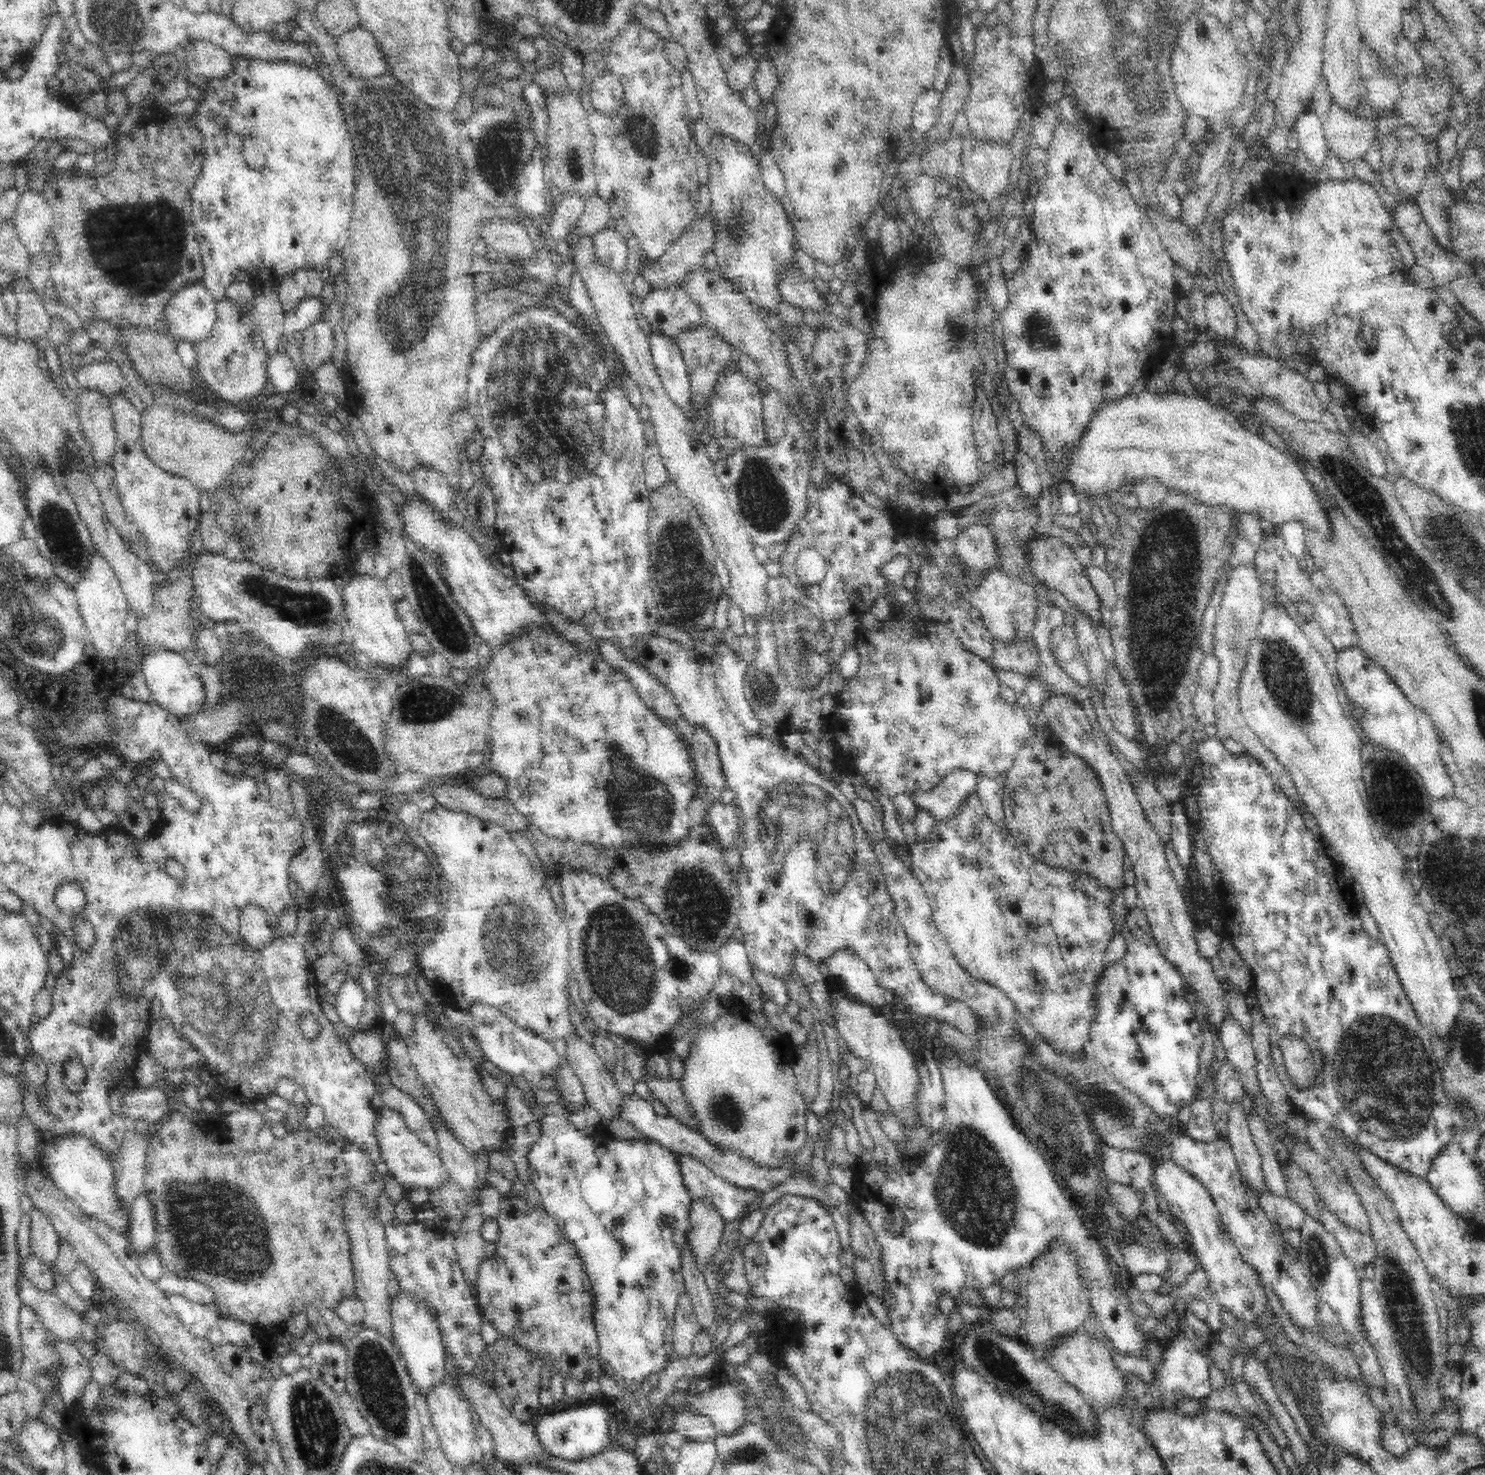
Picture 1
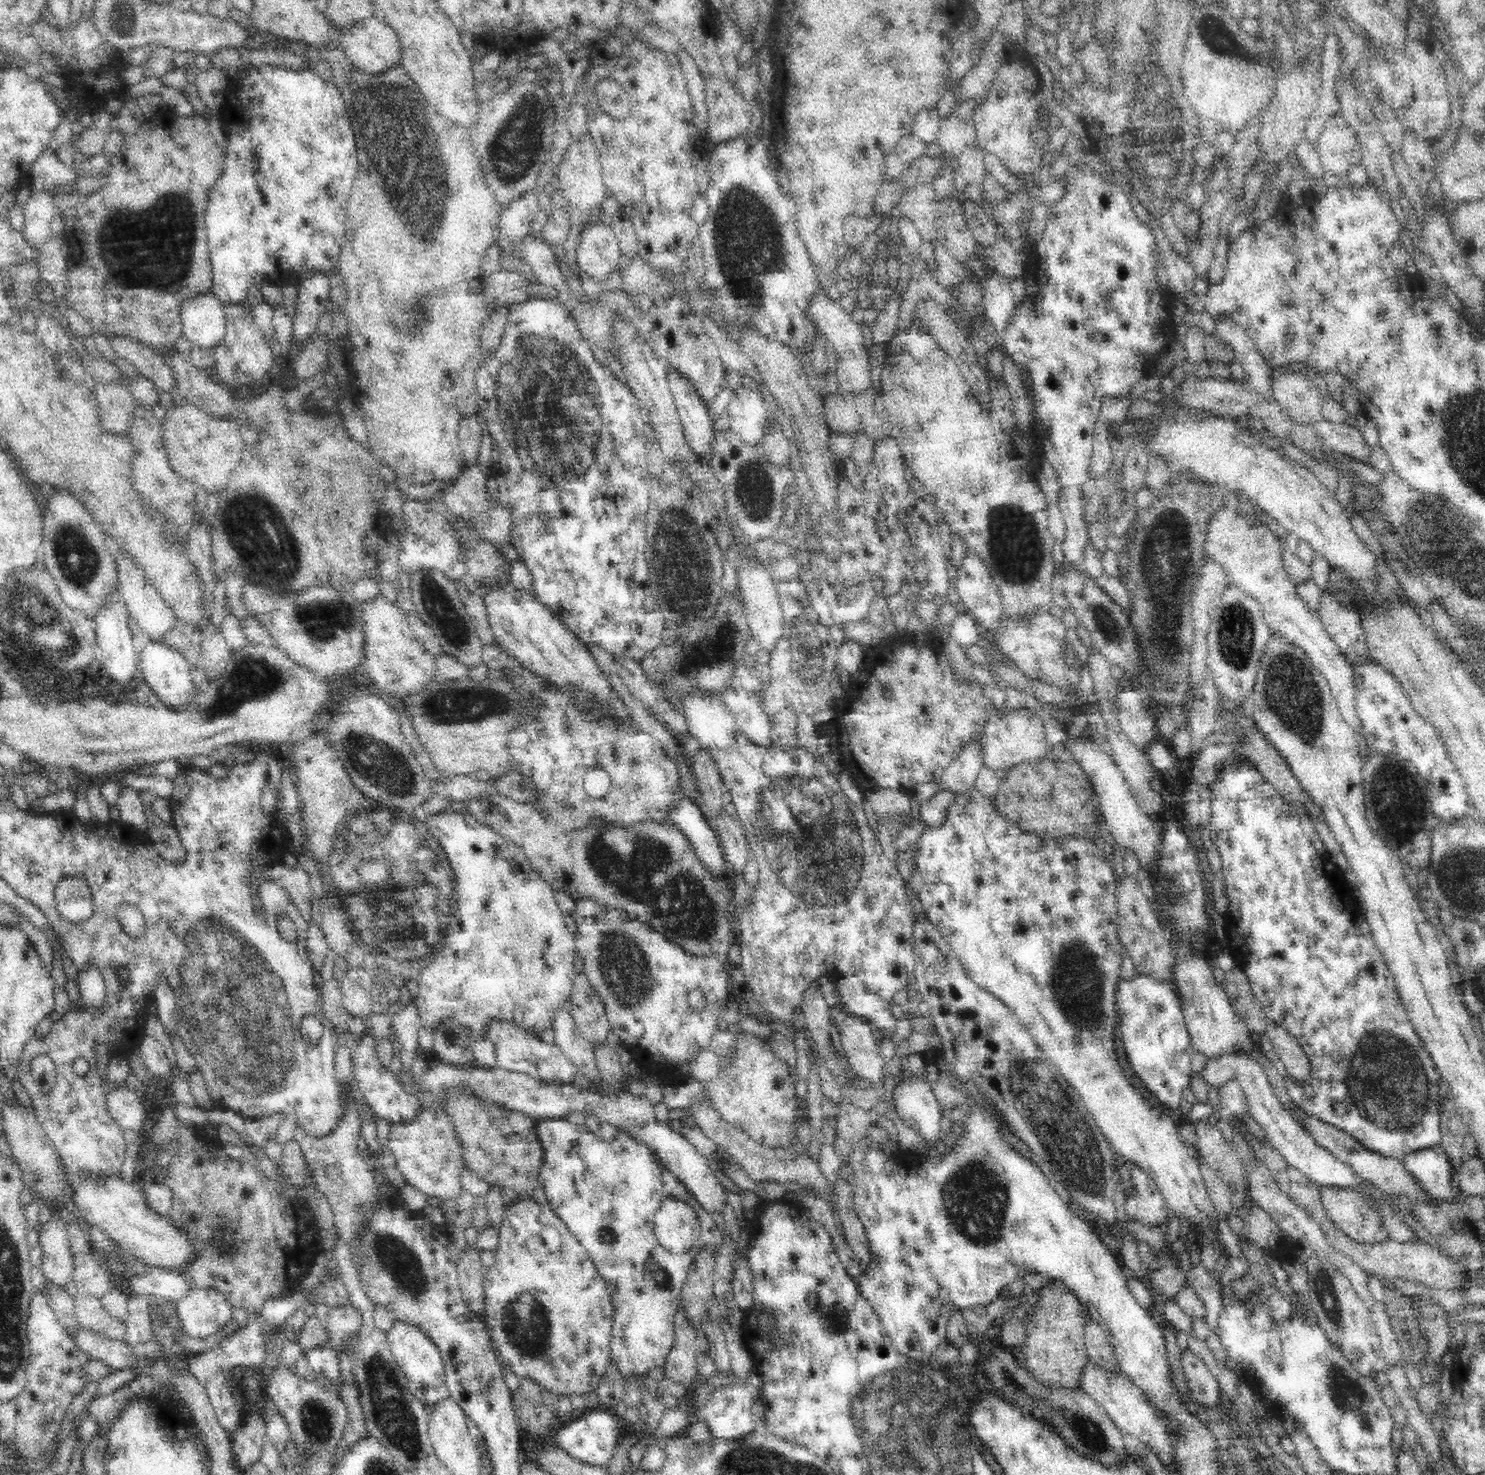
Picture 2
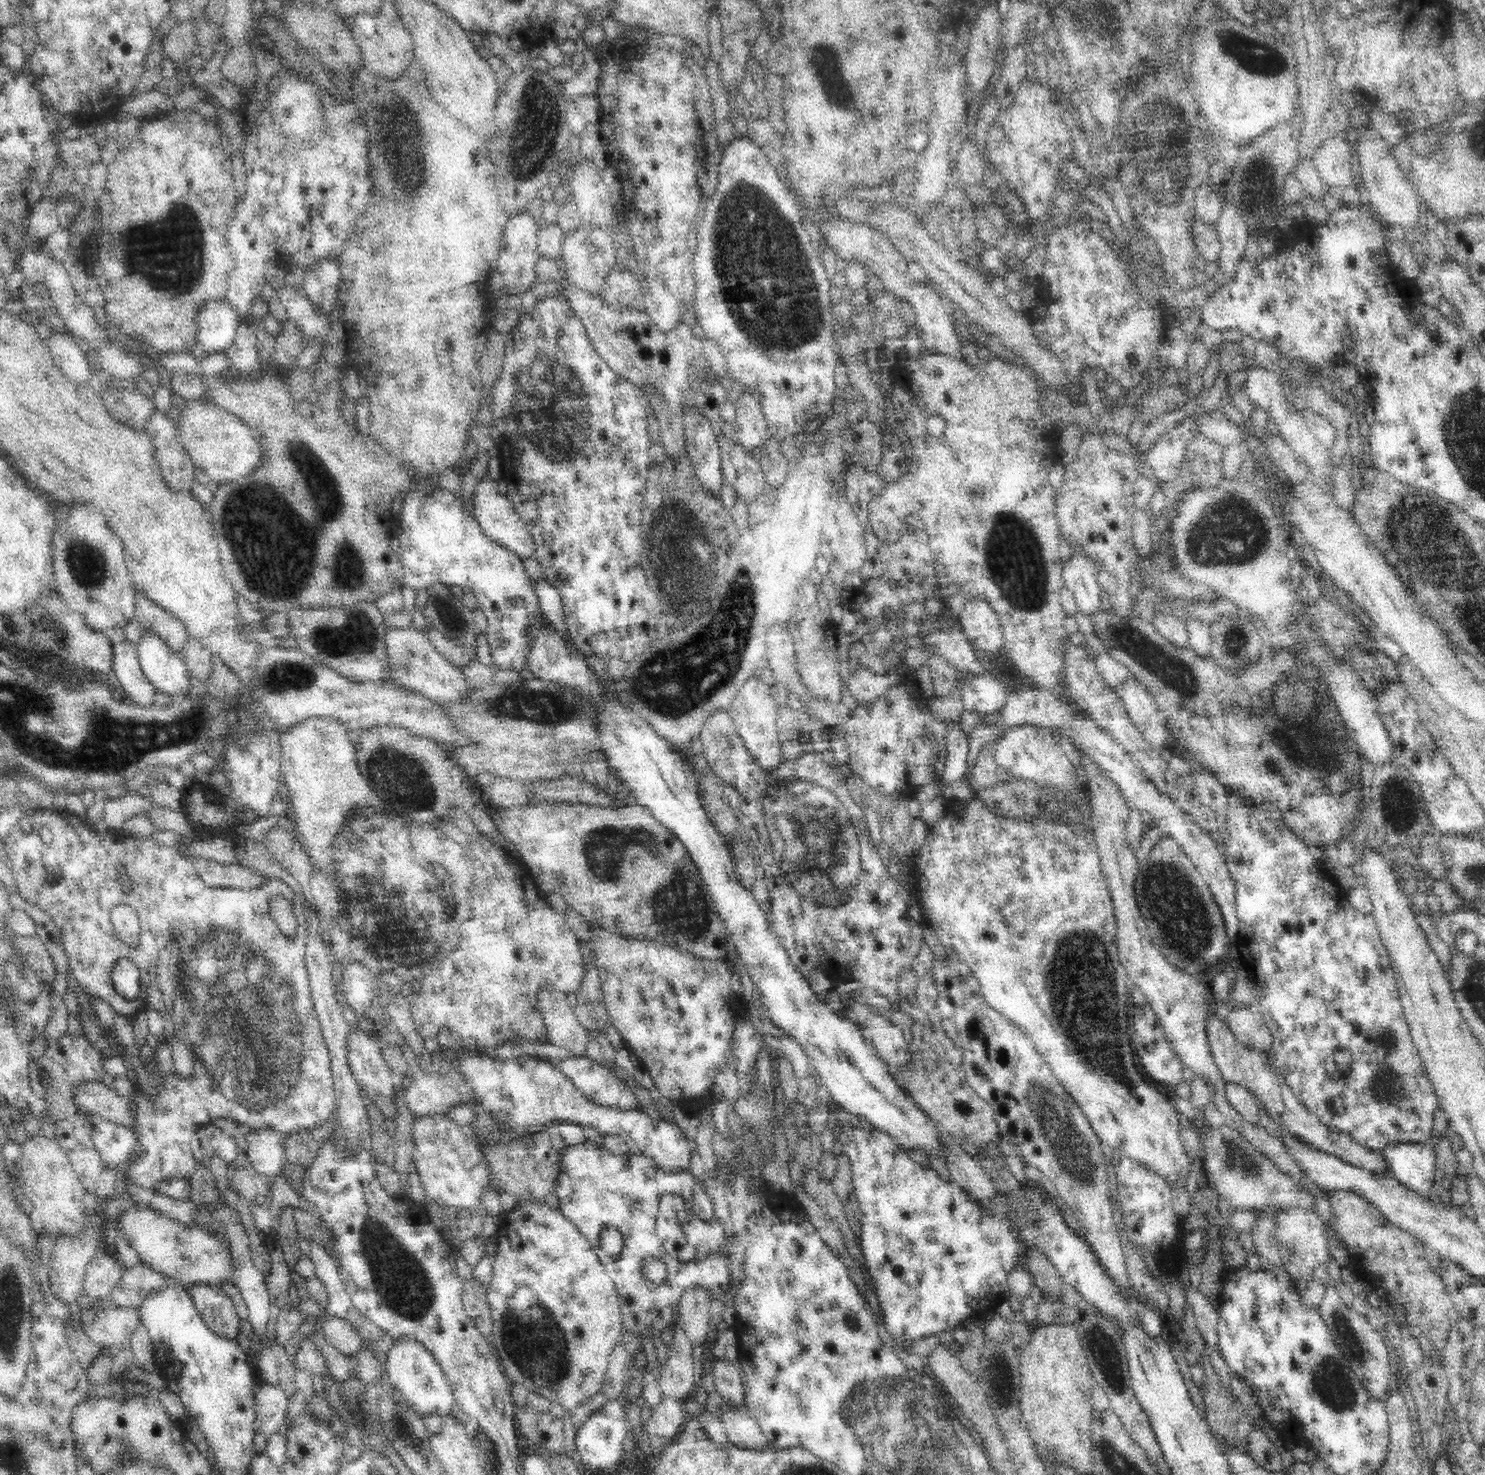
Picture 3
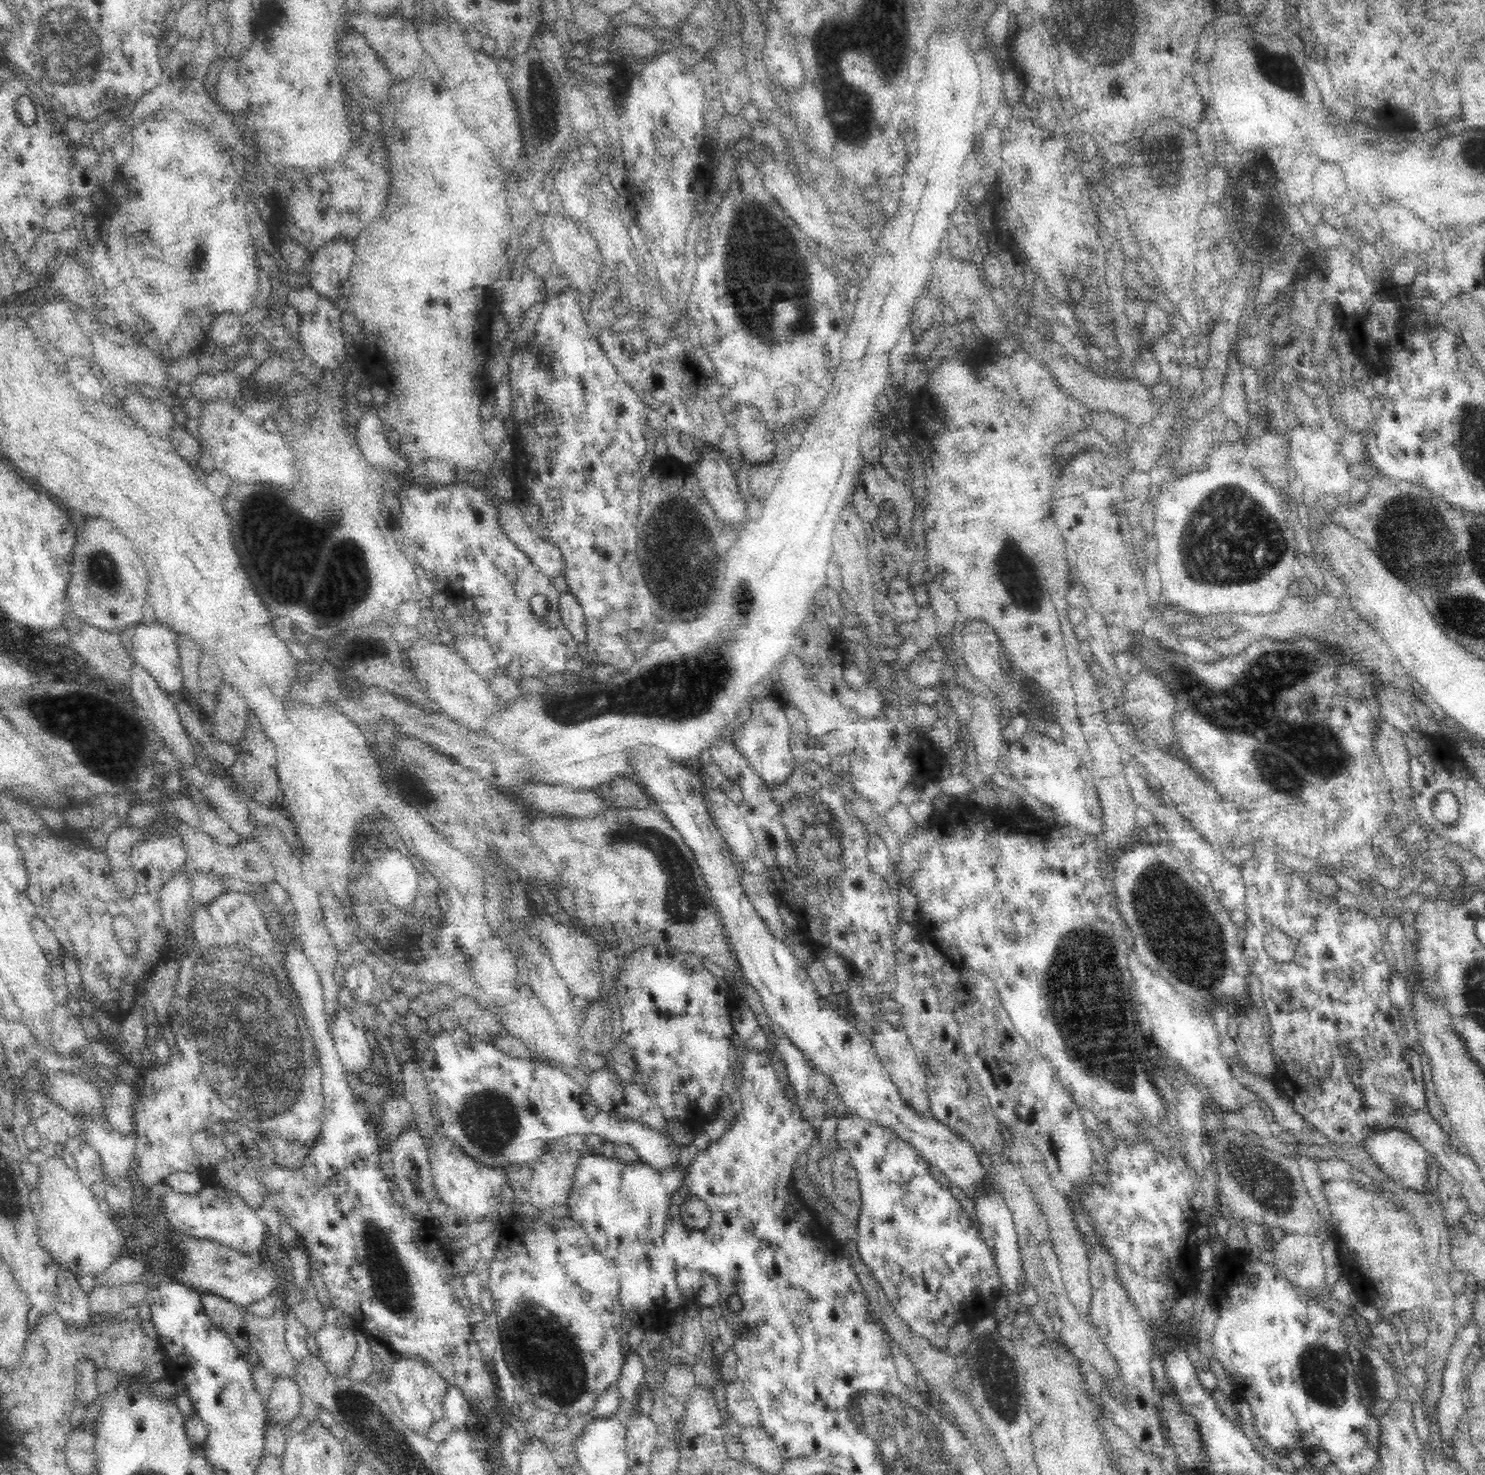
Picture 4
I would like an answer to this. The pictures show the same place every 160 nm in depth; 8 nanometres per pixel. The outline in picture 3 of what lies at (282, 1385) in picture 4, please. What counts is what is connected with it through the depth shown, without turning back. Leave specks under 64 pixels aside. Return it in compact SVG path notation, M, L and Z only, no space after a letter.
M268 1383L256 1392L255 1454L263 1453L268 1439L286 1422L288 1397L284 1390Z

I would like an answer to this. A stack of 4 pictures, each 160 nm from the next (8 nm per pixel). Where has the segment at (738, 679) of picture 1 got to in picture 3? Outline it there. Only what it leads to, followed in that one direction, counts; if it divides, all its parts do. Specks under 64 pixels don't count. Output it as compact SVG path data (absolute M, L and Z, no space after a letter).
M750 678L730 708L734 730L743 740L753 761L764 772L780 769L782 762L785 762L782 758L782 744L778 738L778 726L776 726L778 724L779 705L780 703L772 697L772 692L768 690L768 686L764 686L764 683L760 684L757 678Z

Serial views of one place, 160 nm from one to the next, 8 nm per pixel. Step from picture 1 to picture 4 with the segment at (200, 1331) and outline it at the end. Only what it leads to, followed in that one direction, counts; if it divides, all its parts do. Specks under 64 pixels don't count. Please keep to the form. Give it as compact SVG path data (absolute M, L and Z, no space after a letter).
M203 1293L201 1299L208 1318L228 1335L238 1348L240 1356L244 1360L248 1359L251 1343L245 1327L244 1307L212 1293Z

